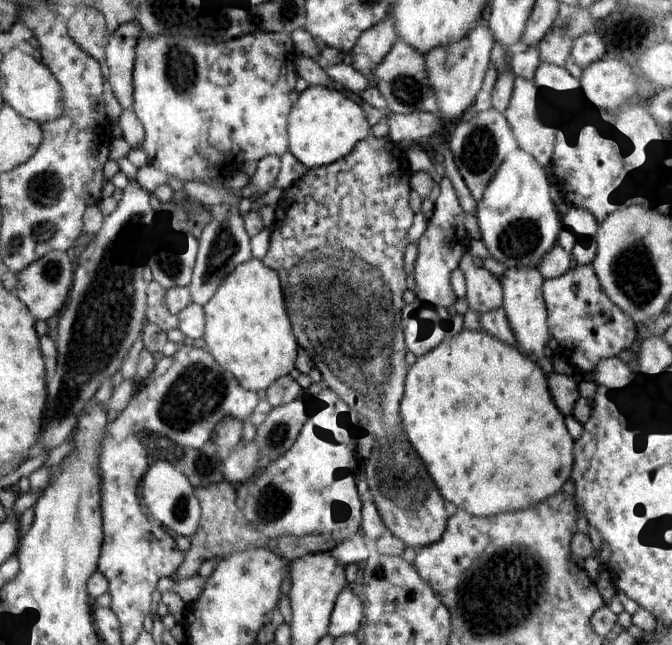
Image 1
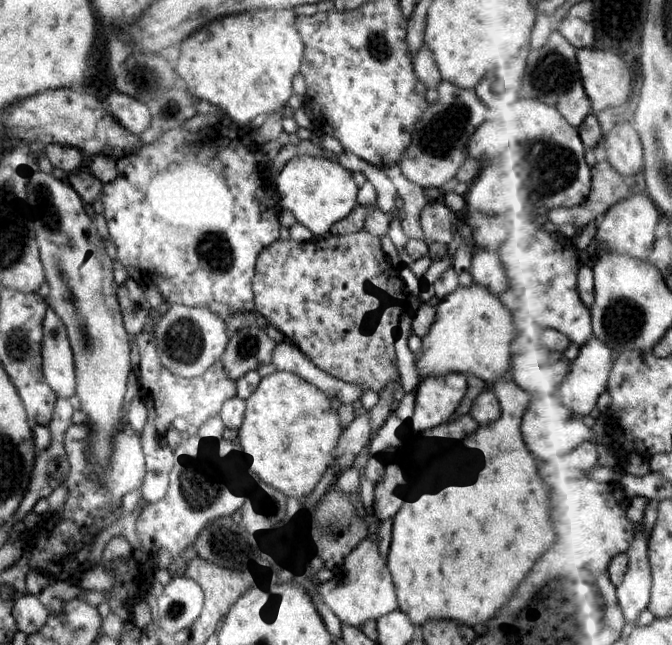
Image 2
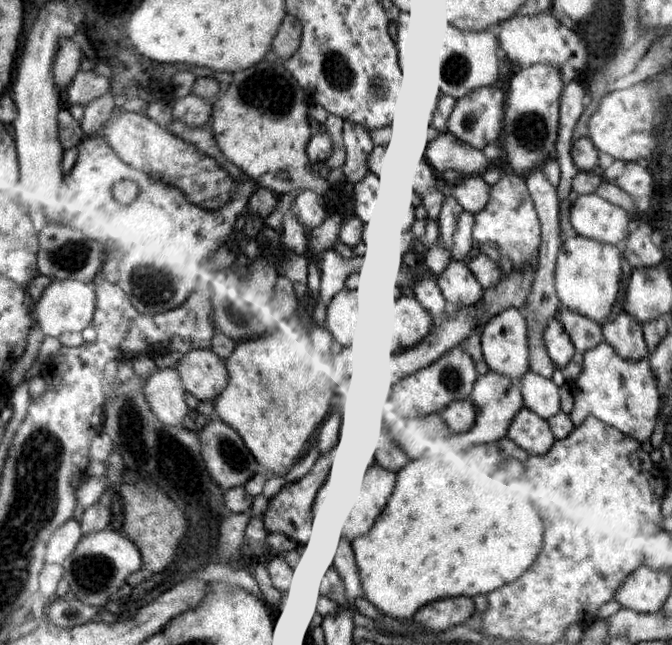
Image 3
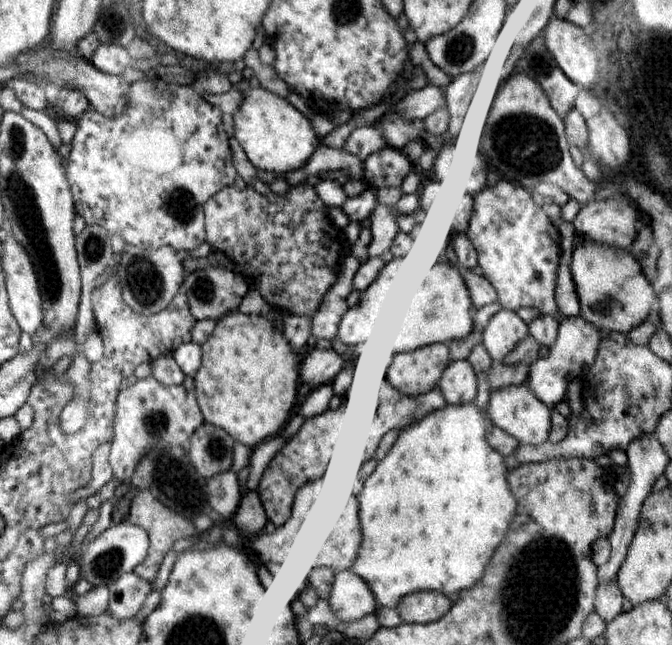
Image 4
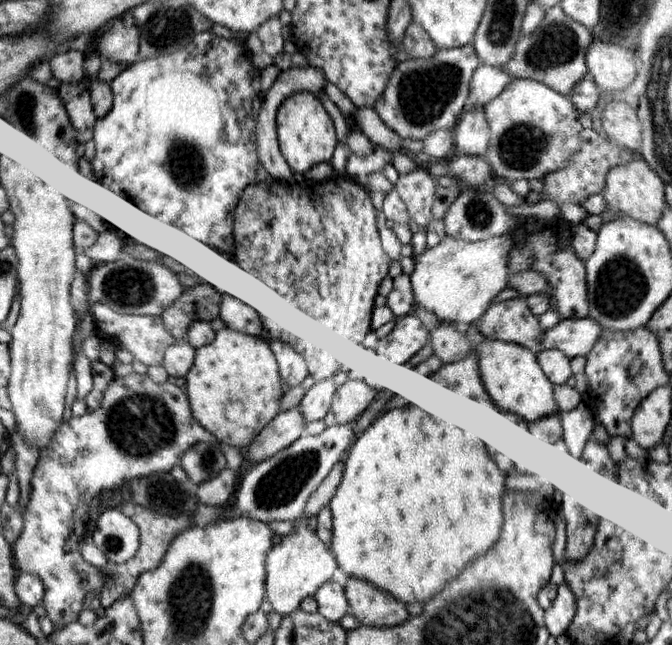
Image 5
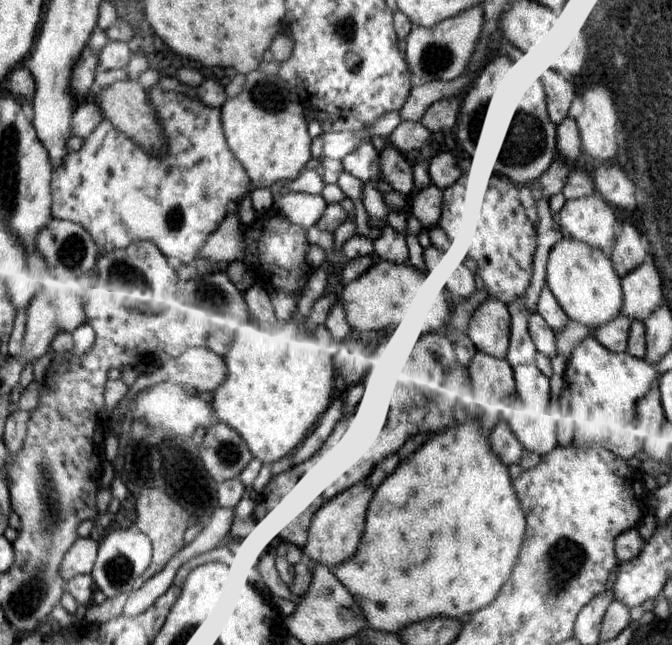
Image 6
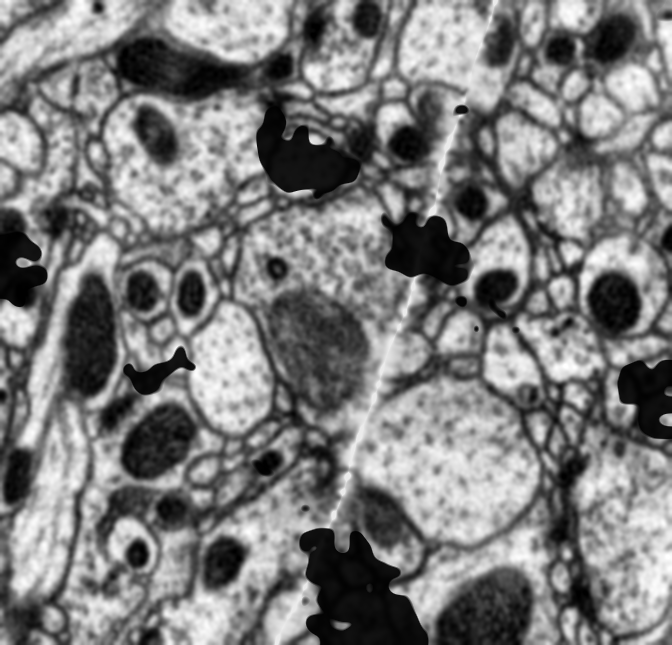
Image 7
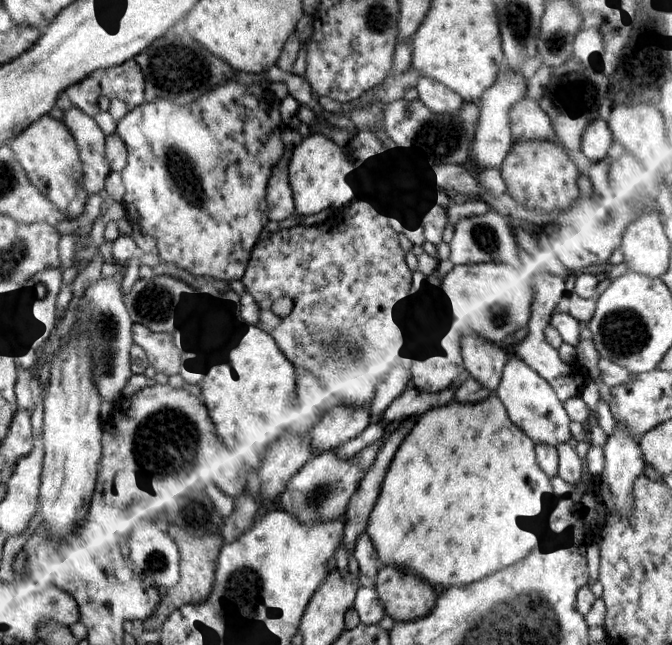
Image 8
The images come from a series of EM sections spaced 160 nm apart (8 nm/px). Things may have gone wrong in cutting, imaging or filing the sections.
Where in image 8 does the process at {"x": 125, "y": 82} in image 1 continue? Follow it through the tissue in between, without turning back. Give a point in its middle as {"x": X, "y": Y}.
{"x": 126, "y": 85}

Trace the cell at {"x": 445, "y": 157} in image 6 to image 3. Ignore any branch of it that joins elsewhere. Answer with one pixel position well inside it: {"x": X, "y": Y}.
{"x": 472, "y": 193}

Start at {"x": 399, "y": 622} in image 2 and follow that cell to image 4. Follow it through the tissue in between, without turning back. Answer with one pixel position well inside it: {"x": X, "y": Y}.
{"x": 351, "y": 597}

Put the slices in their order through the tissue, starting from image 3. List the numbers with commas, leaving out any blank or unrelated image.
3, 6, 4, 2, 5, 8, 7, 1

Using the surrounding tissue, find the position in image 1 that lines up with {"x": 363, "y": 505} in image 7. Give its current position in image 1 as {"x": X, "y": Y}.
{"x": 389, "y": 479}

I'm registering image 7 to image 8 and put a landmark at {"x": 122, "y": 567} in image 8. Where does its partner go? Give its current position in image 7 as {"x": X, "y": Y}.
{"x": 101, "y": 569}

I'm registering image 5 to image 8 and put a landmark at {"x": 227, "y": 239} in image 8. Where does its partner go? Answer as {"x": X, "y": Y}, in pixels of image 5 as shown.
{"x": 211, "y": 195}

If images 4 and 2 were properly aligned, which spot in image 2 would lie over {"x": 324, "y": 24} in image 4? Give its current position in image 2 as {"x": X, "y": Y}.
{"x": 362, "y": 78}

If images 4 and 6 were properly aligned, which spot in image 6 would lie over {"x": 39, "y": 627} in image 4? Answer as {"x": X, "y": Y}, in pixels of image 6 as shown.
{"x": 68, "y": 632}

